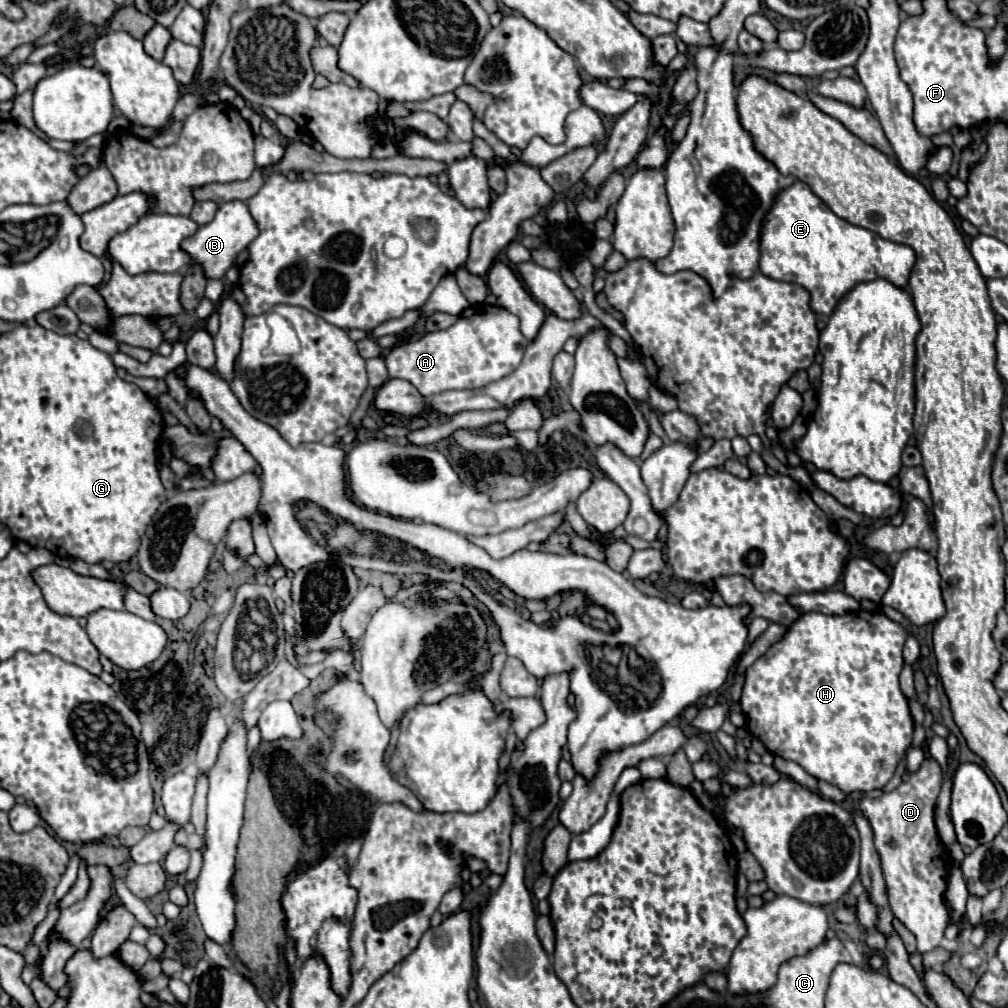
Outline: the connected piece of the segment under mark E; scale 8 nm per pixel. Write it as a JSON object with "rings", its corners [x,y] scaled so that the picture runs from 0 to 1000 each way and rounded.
{"rings":[[[794,179],[770,192],[754,224],[754,270],[766,278],[798,284],[804,290],[806,308],[817,313],[823,313],[829,300],[853,280],[879,276],[897,286],[907,258],[905,246],[877,238],[859,226],[831,216]]]}

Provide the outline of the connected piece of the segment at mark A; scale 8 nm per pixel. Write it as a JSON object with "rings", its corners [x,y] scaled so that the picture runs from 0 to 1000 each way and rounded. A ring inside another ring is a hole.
{"rings":[[[470,302],[446,325],[425,329],[417,337],[391,343],[383,353],[383,365],[387,375],[405,377],[419,393],[429,393],[442,387],[478,385],[508,371],[518,359],[522,343],[524,339],[514,327],[514,315],[510,312],[496,304]]]}

